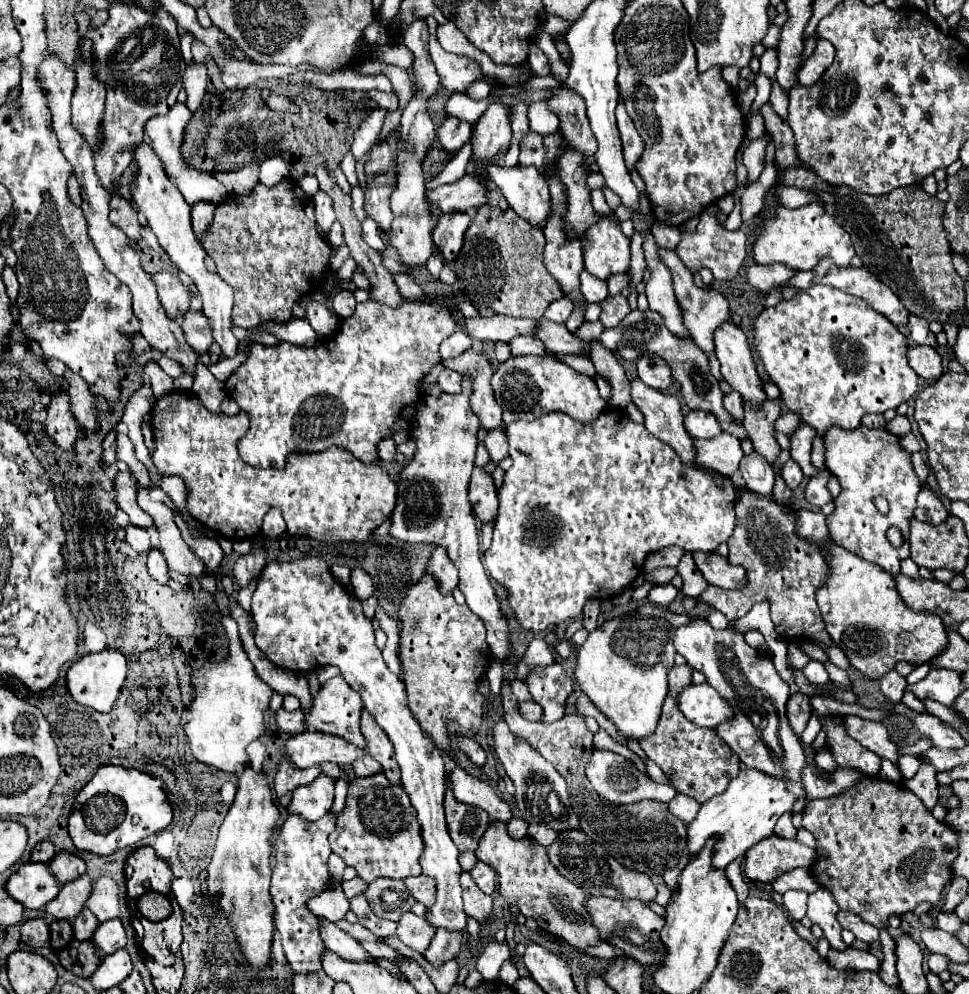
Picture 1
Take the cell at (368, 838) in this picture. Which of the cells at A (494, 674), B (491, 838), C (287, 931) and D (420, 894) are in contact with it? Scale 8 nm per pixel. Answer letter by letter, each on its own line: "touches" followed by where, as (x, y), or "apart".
A: apart
B: apart
C: touches (330, 834)
D: touches (412, 875)

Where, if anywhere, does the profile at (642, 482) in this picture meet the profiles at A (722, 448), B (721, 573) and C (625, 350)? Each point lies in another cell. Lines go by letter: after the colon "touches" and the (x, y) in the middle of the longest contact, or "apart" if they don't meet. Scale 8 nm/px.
A: touches (700, 469)
B: touches (703, 551)
C: apart

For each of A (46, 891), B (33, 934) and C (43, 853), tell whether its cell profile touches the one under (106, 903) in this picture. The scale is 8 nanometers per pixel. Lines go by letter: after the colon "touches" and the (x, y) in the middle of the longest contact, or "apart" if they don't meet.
A: apart
B: apart
C: apart

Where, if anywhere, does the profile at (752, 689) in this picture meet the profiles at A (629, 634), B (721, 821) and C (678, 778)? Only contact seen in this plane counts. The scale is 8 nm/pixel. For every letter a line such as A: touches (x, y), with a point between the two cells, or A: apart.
A: touches (674, 634)
B: touches (777, 778)
C: touches (728, 746)

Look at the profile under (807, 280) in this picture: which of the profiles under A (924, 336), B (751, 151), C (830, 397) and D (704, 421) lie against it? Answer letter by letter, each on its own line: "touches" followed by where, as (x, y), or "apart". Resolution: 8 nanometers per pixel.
A: touches (906, 322)
B: apart
C: touches (853, 296)
D: apart

